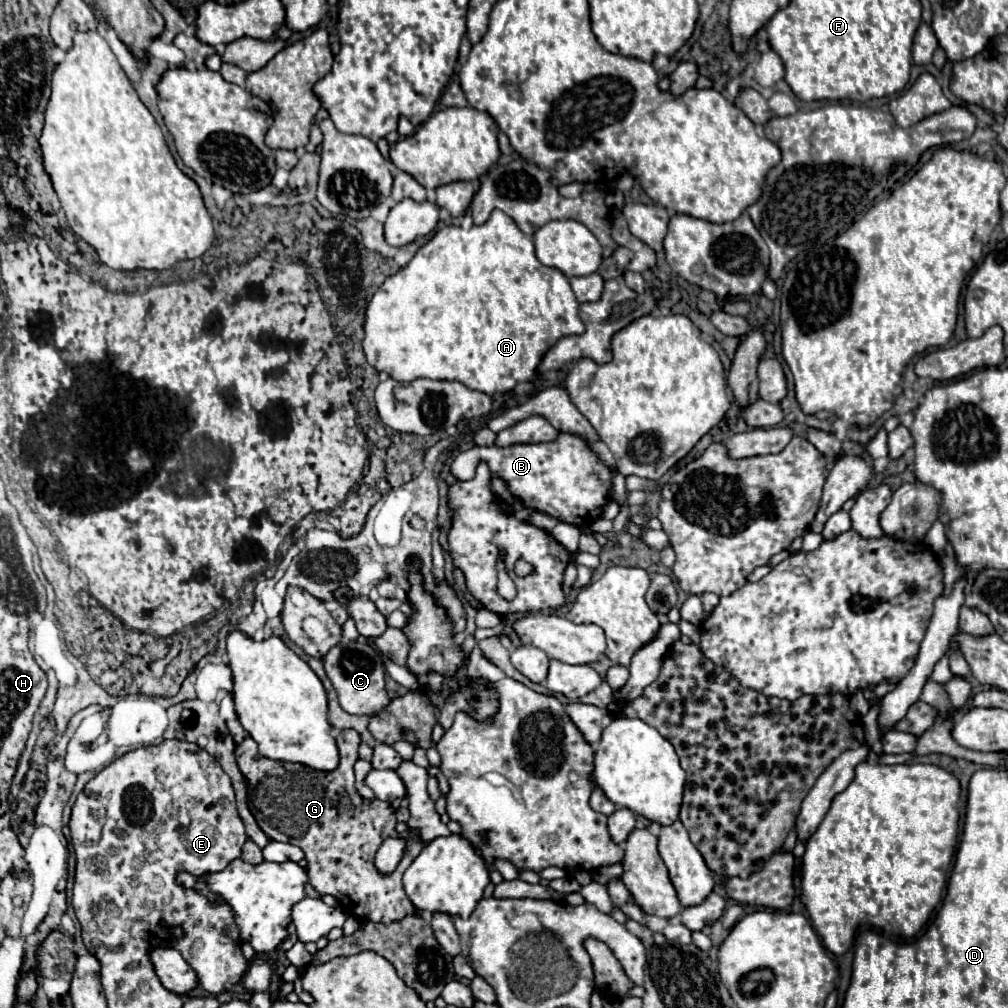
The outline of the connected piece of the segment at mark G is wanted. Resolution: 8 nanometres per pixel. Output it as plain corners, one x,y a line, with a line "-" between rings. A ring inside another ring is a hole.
342,730
340,736
336,738
338,746
342,746
340,752
340,764
332,772
318,772
306,766
298,764
282,764
282,762
258,762
266,760
258,756
256,744
246,740
248,744
240,744
236,748
238,752
238,766
244,766
244,776
248,780
248,792
250,792
250,810
258,822
258,826
264,830
264,834
270,840
280,840
280,842
290,842
296,844
304,850
306,860
308,860
308,876
310,884
318,890
318,894
332,894
336,896
344,906
348,906
346,912
348,916
354,916
358,920
374,920
374,922
396,922
402,920
408,914
414,914
414,906
404,894
402,888
402,874
408,870
408,866
414,862
414,858
422,850
422,842
414,838
412,844
412,854
404,854
400,866
396,872
390,876
382,876
376,866
374,866
374,856
378,846
382,844
384,838
396,836
396,810
392,808
390,802
380,802
378,798
366,800
358,794
354,786
354,764
358,760
358,748
360,748
360,736
354,730
-
250,766
266,766
264,770
248,770

